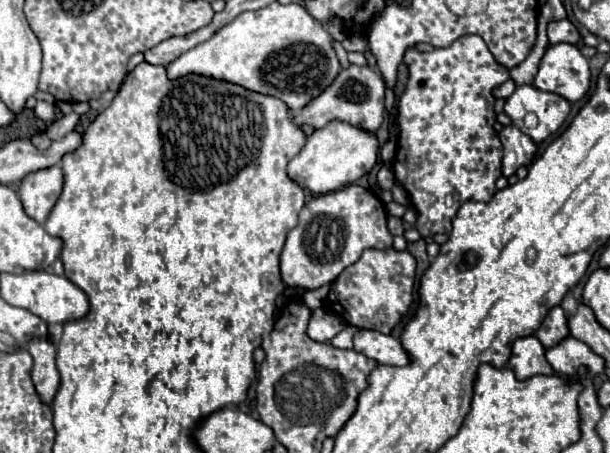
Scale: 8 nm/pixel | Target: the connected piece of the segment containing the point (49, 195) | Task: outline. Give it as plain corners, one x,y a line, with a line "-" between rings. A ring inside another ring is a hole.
58,165
41,169
37,173
29,173
21,181
19,189
23,211
39,225
43,225
49,211
57,203
61,189
63,189
63,169

